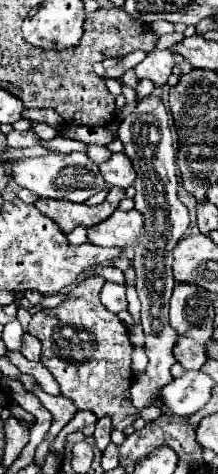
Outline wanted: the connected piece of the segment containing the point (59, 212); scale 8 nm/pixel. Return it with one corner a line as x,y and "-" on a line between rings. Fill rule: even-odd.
112,187
108,197
100,205
94,205
94,207
56,199
38,199
34,205
46,217
54,219
54,223
58,223
60,231
70,233
78,225
90,227
90,225
102,223
104,219
108,219
108,215
112,215
118,209
122,199
124,199
124,191

